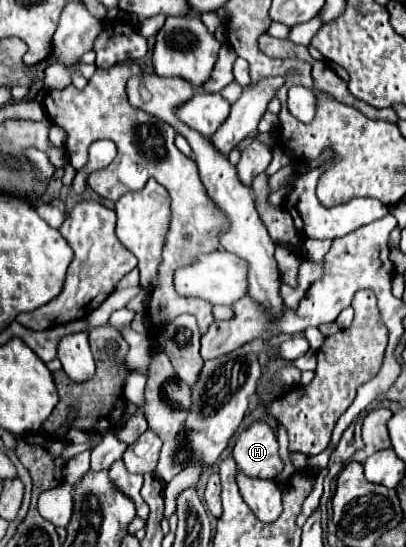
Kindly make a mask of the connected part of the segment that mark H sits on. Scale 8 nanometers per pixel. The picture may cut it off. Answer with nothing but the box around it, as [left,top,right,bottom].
[232,421,284,481]

